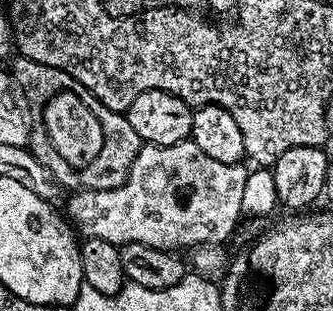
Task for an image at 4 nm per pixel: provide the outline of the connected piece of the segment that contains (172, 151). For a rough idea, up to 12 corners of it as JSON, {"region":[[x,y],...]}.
{"region":[[140,145],[117,188],[76,189],[84,239],[187,252],[243,214],[243,162]]}

